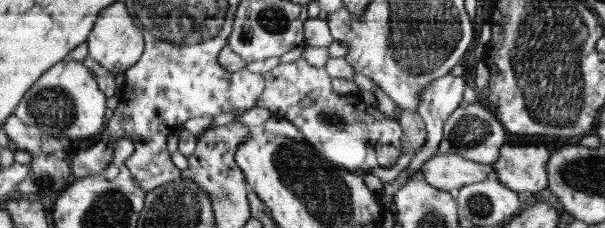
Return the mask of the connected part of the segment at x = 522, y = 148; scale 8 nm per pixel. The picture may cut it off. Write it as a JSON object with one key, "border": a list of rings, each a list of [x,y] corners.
{"border":[[[503,145],[500,157],[492,165],[498,173],[498,182],[507,189],[519,194],[525,192],[535,195],[546,190],[548,186],[548,158],[550,150],[546,145]]]}

